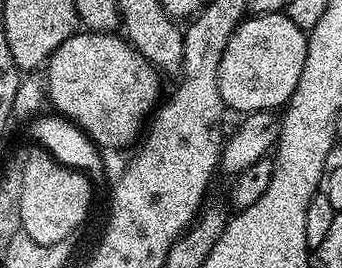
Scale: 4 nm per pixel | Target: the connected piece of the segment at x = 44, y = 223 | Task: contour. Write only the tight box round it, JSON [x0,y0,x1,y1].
[20,149,92,246]

